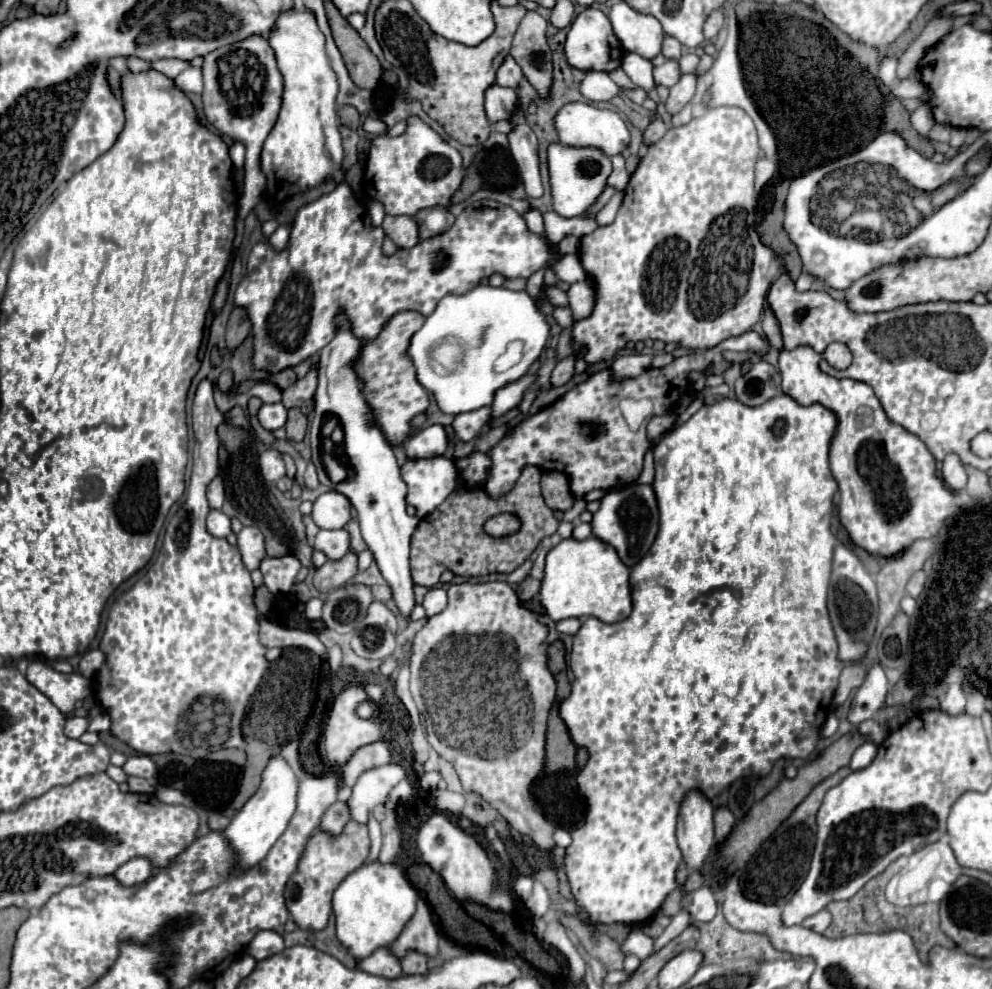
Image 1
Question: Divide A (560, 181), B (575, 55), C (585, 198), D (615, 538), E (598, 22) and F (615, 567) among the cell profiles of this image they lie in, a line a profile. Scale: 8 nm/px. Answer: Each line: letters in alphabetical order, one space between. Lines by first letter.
A C
B E
D
F

